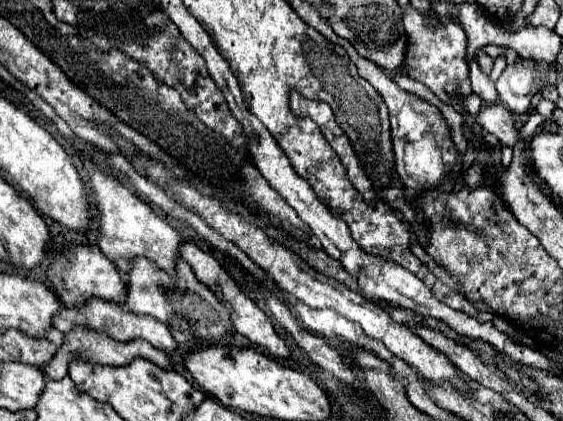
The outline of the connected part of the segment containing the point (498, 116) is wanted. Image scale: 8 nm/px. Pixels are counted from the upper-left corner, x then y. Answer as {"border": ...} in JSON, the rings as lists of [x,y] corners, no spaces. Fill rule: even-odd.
{"border":[[[496,103],[496,105],[482,105],[478,115],[476,115],[476,123],[486,129],[488,133],[496,135],[496,139],[508,147],[512,147],[518,141],[518,131],[512,123],[512,113]]]}

